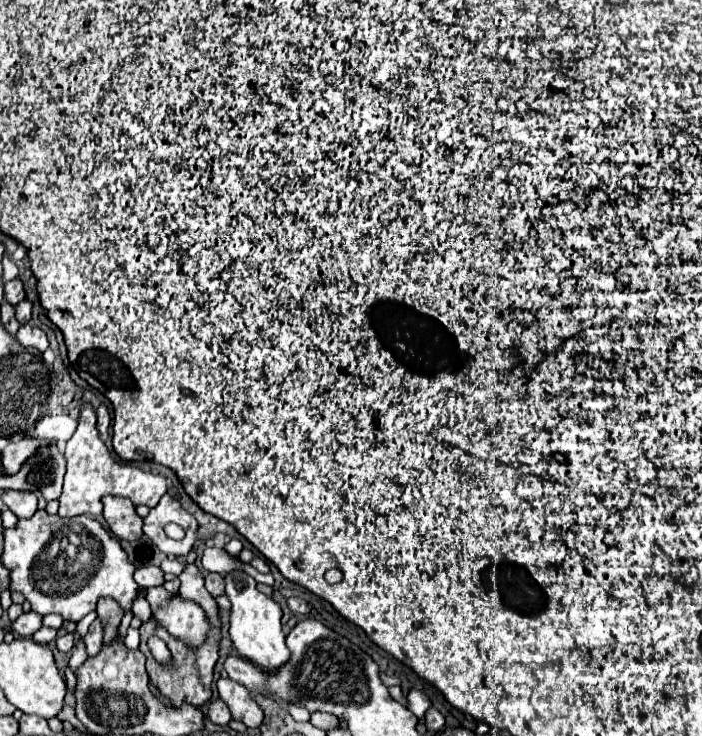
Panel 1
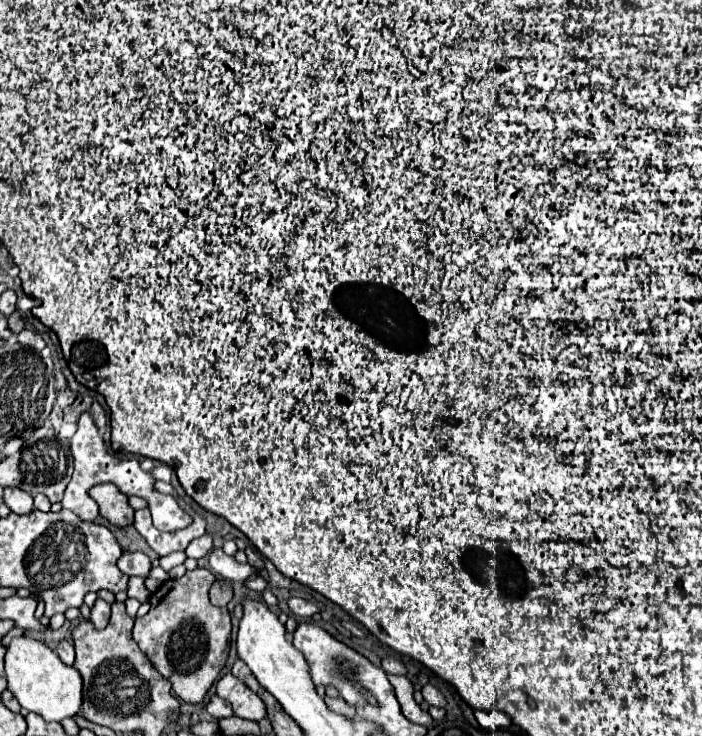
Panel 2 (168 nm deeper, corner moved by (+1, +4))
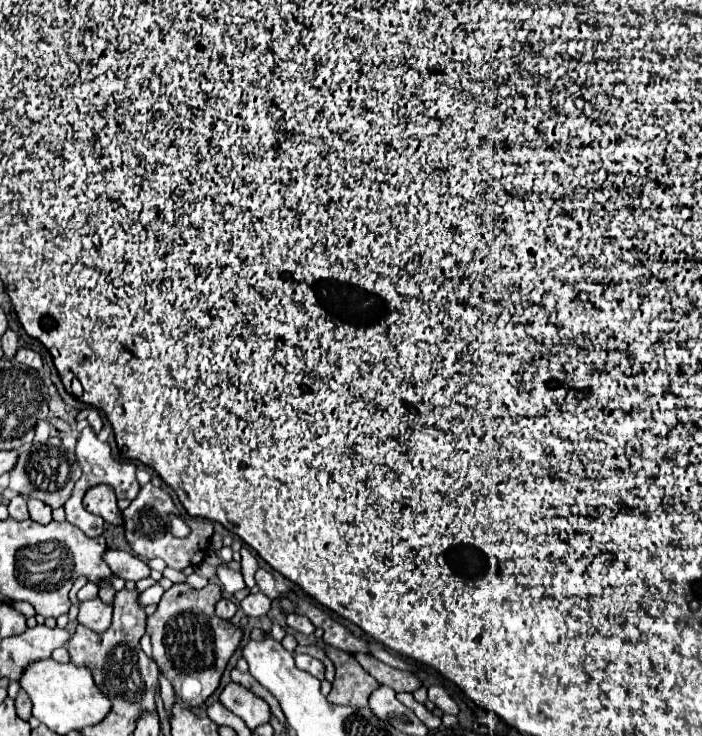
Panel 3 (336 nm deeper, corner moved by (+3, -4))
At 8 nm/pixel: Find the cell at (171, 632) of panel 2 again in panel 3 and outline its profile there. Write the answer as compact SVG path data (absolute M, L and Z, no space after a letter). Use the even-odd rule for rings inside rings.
M212 582L202 590L196 590L188 584L174 584L170 590L164 592L158 610L148 616L146 632L152 638L154 660L172 682L176 696L180 696L182 702L188 706L200 706L218 688L226 664L244 636L242 628L216 616L214 606L220 598L222 590ZM188 678L200 684L200 692L188 694L188 690L184 688Z

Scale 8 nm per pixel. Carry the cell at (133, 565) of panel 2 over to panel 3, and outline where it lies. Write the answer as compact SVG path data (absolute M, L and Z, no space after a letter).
M106 550L104 552L104 562L110 566L110 570L124 578L124 580L142 580L142 578L148 578L150 576L150 568L144 560L128 554L128 552L122 552L122 550Z

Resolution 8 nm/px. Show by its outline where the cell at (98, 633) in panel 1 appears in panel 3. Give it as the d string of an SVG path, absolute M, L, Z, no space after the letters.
M98 596L86 602L80 602L80 614L78 614L78 622L86 628L92 628L96 632L104 632L110 626L110 618L112 618L112 606L104 604Z

